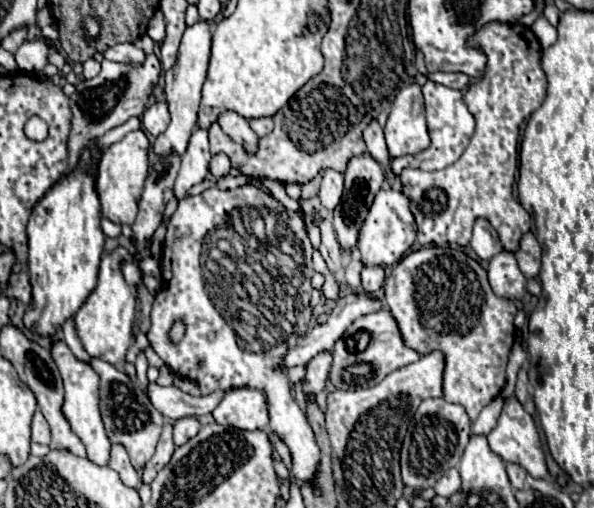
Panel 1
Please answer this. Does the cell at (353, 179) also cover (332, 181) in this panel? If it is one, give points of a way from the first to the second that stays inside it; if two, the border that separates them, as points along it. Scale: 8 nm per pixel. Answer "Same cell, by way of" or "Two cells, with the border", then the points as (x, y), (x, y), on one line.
Two cells, with the border (331, 214), (333, 210), (339, 204), (341, 204), (341, 200), (343, 199), (343, 174)

